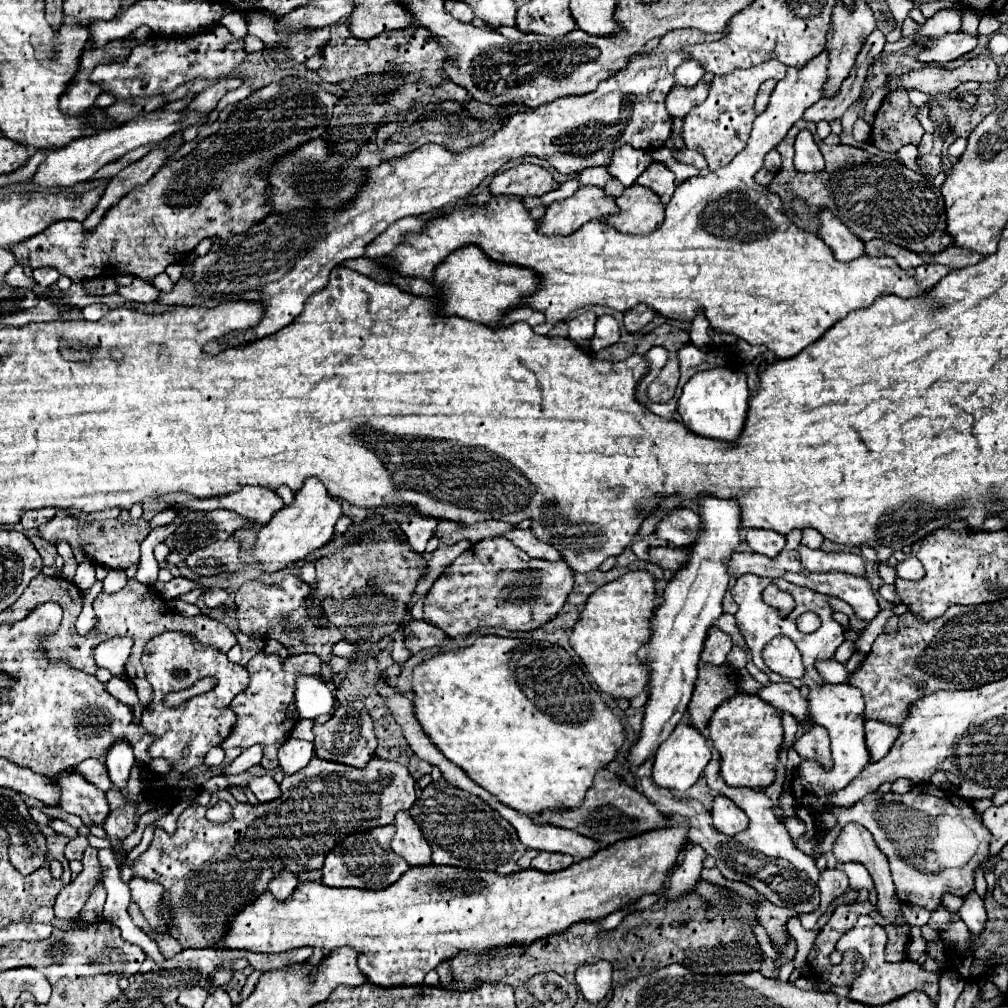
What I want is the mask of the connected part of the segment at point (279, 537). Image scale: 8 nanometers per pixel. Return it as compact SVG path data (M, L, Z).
M308 478L304 482L304 488L296 494L294 504L288 508L282 508L268 524L260 528L256 542L252 546L256 562L268 574L294 566L316 548L322 548L330 542L334 534L334 524L340 518L340 514L342 514L340 504L328 496L324 484L316 478Z

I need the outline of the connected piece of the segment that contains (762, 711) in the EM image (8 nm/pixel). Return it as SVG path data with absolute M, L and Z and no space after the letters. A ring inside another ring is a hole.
M736 694L732 700L726 700L710 720L710 740L722 756L720 776L728 786L746 786L762 790L774 782L778 754L784 740L780 710L764 704L756 694Z

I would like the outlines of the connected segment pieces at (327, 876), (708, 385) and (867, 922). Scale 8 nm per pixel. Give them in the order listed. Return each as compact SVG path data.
M390 824L346 838L342 844L328 852L322 866L322 882L334 888L364 888L364 890L384 890L392 886L410 868L406 860L394 854L390 848L394 832L396 828Z
M712 368L696 372L682 388L682 396L678 400L678 416L698 436L734 442L744 428L748 398L750 390L746 386L746 372L742 368Z
M860 916L856 926L838 940L836 948L840 952L858 950L862 960L864 960L864 968L862 968L860 976L854 980L848 998L852 998L856 1002L862 1002L862 1004L868 1004L868 1006L882 1006L882 1004L888 1004L888 1002L892 1002L892 1000L896 1000L896 998L900 998L900 996L904 996L912 990L922 990L930 996L930 1000L936 1000L938 998L938 976L934 972L924 972L924 968L920 964L910 962L910 960L888 964L886 958L884 958L886 956L884 942L886 942L884 928L878 926L868 916Z

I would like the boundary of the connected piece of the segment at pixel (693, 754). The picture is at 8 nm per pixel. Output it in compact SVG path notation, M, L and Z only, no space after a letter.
M678 724L672 730L672 734L668 736L668 740L664 740L656 752L652 778L662 788L684 792L702 776L706 764L710 762L710 756L712 756L712 752L708 748L708 740L690 724Z

